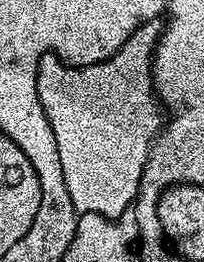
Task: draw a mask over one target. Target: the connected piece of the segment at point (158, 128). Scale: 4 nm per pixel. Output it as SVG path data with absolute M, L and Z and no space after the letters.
M156 22L142 23L130 39L125 42L125 46L118 47L117 53L110 59L104 59L98 63L86 63L84 65L70 65L64 59L58 59L56 55L50 53L39 61L37 66L37 96L39 105L51 125L51 133L55 137L55 149L59 149L59 165L63 169L63 185L67 185L67 193L71 195L71 205L74 212L86 215L87 213L97 213L104 219L116 221L119 216L126 214L134 206L137 190L141 188L141 178L147 165L149 152L153 150L153 145L157 141L158 135L163 130L163 118L161 119L162 104L157 98L157 88L153 82L153 56L157 50L162 28Z

